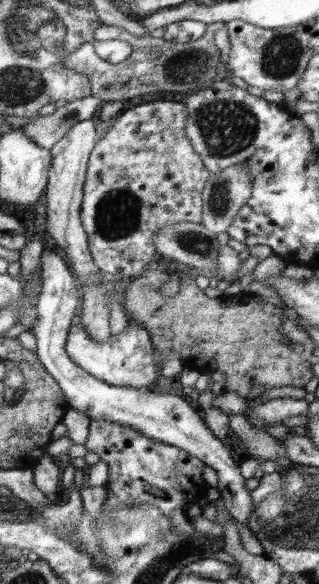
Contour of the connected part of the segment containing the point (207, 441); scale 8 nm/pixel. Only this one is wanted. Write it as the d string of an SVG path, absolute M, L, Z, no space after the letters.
M49 243L48 248L44 248L41 253L44 263L41 265L41 294L34 302L36 323L32 327L32 333L37 340L36 352L40 364L57 380L68 406L83 412L91 420L111 420L134 427L143 435L174 445L188 456L202 460L204 465L218 472L217 488L227 512L234 520L248 526L250 513L254 508L251 490L246 488L240 465L232 460L229 448L206 426L194 403L179 395L106 384L88 374L68 356L65 349L68 330L72 327L72 318L76 316L76 308L82 304L82 300L78 294L76 278L72 276L66 260L60 257L59 252L56 246Z

